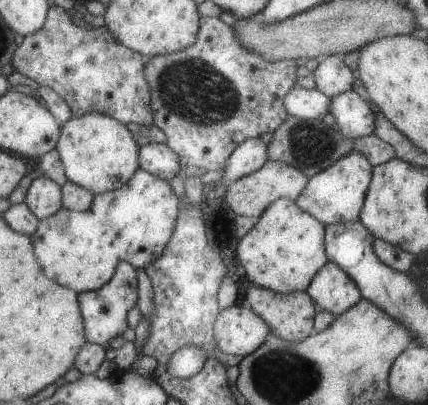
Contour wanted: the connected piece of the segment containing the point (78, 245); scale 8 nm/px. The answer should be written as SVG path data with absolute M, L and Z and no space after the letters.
M62 206L53 216L40 220L33 246L45 276L78 294L99 290L112 279L118 262L127 261L119 260L115 246L111 246L113 240L117 242L119 238L105 236L105 230L107 228L93 218L90 210L72 211Z

